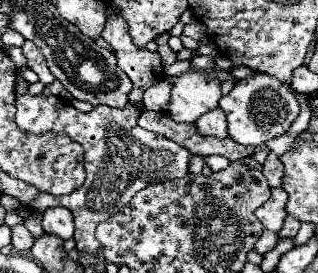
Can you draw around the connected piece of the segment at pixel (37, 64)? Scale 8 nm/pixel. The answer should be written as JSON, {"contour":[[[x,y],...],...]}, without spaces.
{"contour":[[[26,41],[26,43],[22,45],[22,51],[24,51],[26,59],[28,59],[28,67],[40,77],[40,81],[42,81],[44,85],[50,85],[56,77],[54,77],[54,75],[50,73],[50,69],[46,67],[44,57],[42,57],[42,53],[36,49],[36,45],[34,45],[32,41]]]}

